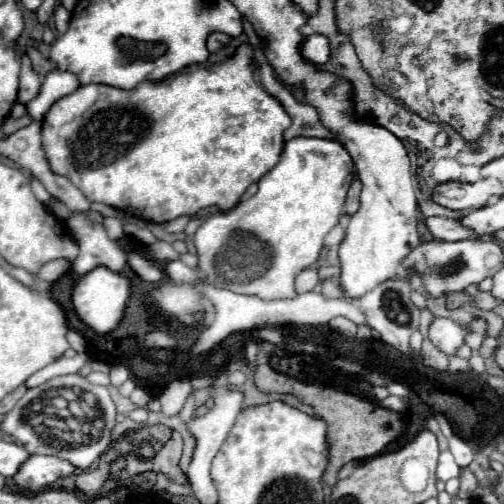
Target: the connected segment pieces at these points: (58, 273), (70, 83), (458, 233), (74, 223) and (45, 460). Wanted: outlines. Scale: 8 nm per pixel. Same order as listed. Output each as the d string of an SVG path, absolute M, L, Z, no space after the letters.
M56 258L56 260L50 260L48 264L44 264L38 272L38 276L46 282L56 282L58 278L62 278L66 272L70 270L70 262L66 258Z
M54 70L46 76L40 94L26 104L28 116L34 120L42 120L44 114L48 112L48 108L60 100L62 96L68 96L70 92L74 92L80 86L78 78L72 72L62 72L62 70Z
M426 218L426 226L432 232L434 238L456 242L456 240L466 240L466 238L482 238L482 240L492 240L492 236L476 236L472 230L464 228L458 220L450 218Z
M74 214L68 218L68 228L80 246L80 254L72 264L72 270L78 276L84 276L96 266L106 266L114 272L120 272L126 266L122 248L102 234L100 224L90 224L84 214Z
M30 456L14 476L14 482L28 490L42 490L56 482L58 478L66 478L74 474L76 468L68 460L58 456Z

